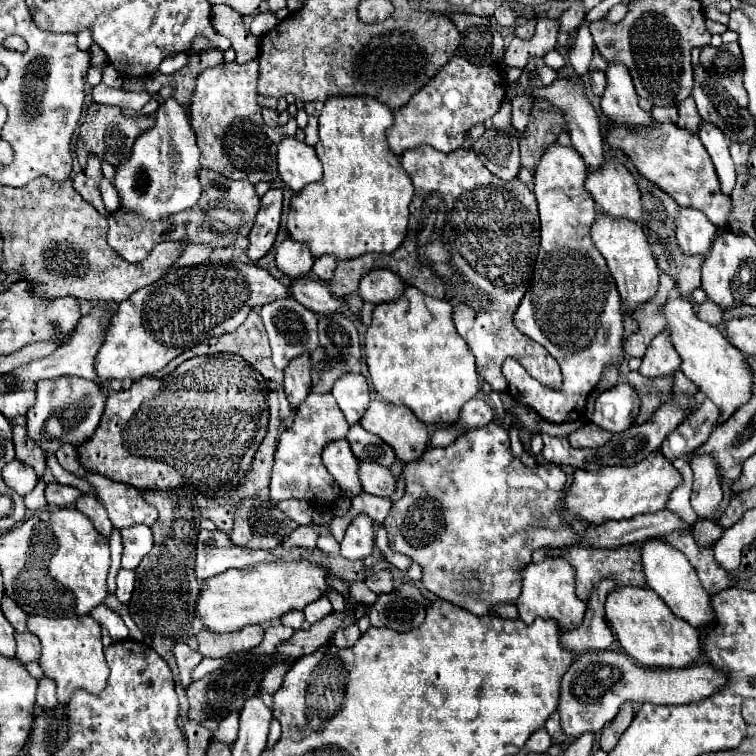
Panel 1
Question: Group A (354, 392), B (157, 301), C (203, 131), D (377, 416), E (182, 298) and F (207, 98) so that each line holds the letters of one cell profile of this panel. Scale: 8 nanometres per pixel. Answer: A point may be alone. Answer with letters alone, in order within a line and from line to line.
A
B E
C F
D

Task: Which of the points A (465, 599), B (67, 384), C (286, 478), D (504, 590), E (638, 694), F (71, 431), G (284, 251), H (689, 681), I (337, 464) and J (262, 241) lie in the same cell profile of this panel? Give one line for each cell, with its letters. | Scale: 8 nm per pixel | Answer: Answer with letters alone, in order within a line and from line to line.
A D
B F
C
E H
G
I
J

